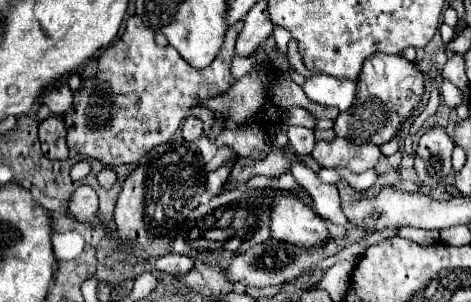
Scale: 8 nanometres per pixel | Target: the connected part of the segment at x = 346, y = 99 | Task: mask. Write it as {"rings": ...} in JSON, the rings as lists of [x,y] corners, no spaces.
{"rings":[[[311,75],[301,85],[305,95],[321,105],[333,105],[339,111],[347,111],[353,105],[355,83],[349,79],[335,79],[327,75]]]}

